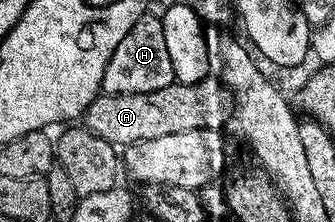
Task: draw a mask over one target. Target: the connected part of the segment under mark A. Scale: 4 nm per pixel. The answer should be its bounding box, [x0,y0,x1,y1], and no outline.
[83,75,235,147]

